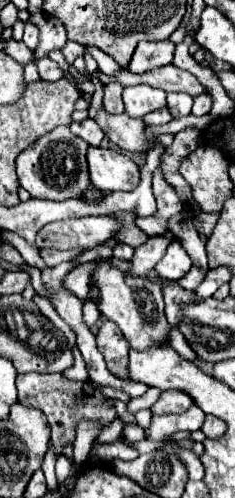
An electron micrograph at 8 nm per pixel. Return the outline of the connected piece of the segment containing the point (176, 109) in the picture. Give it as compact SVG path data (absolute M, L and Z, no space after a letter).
M167 94L167 108L173 118L187 116L191 112L191 104L193 98L189 98L189 94Z

